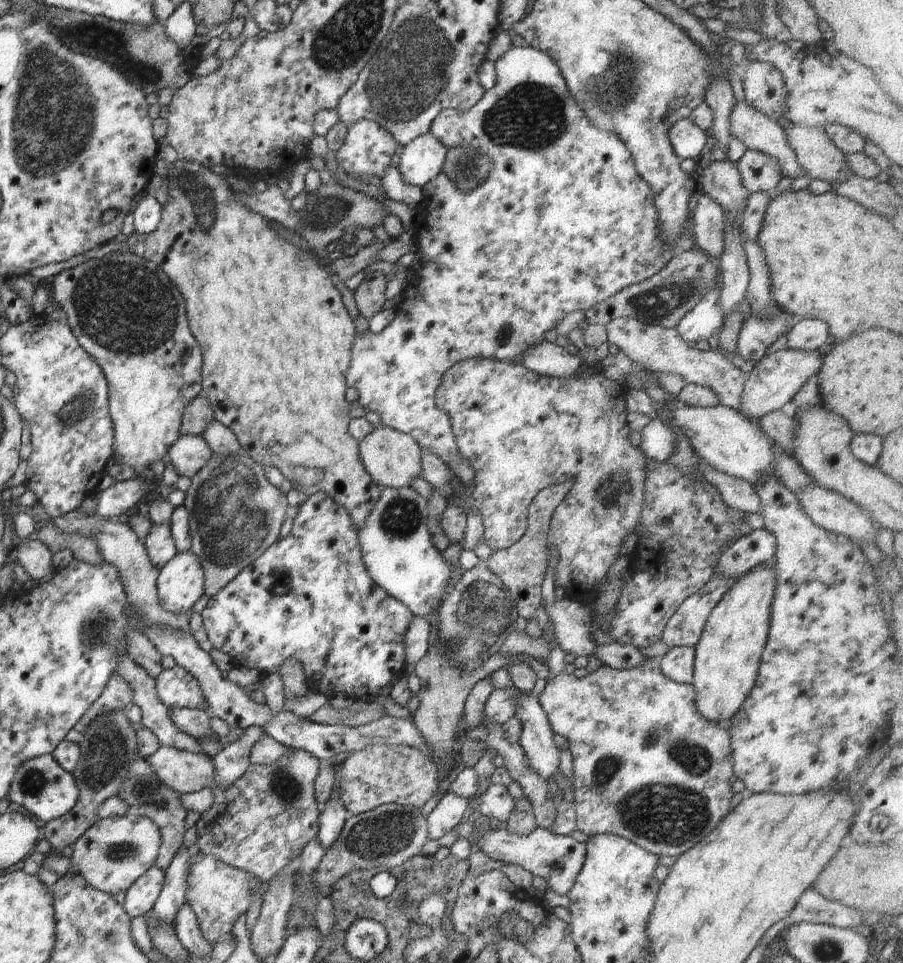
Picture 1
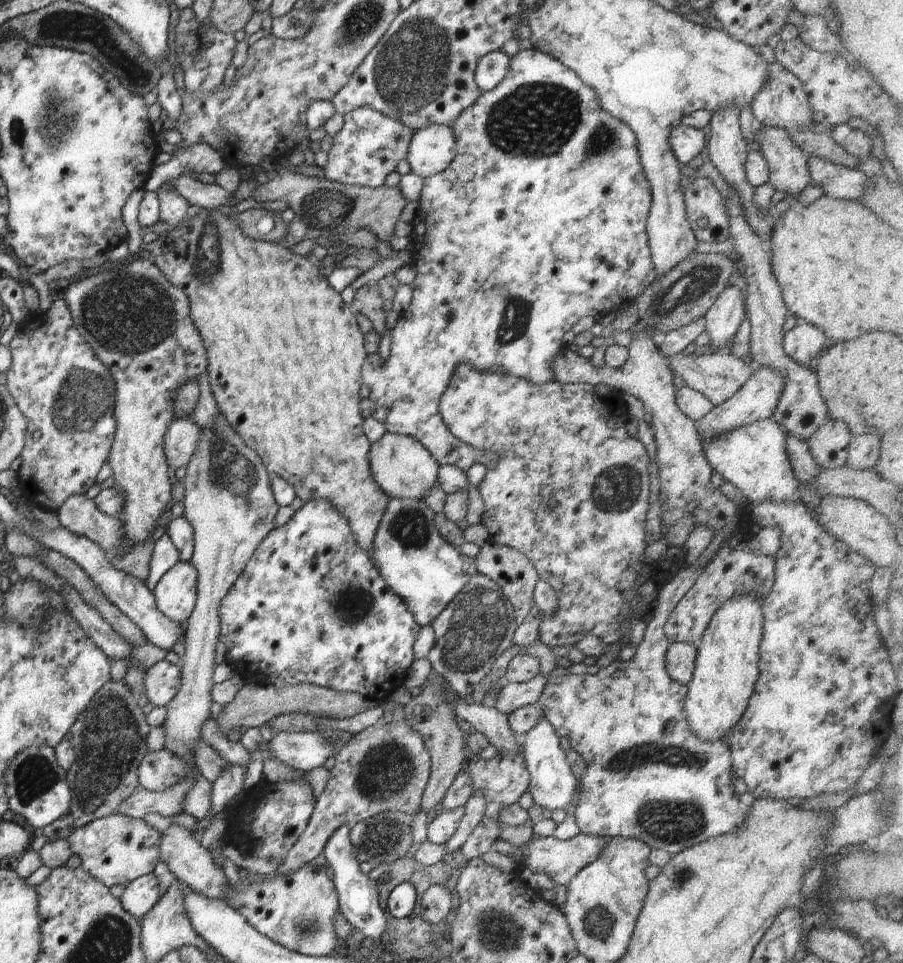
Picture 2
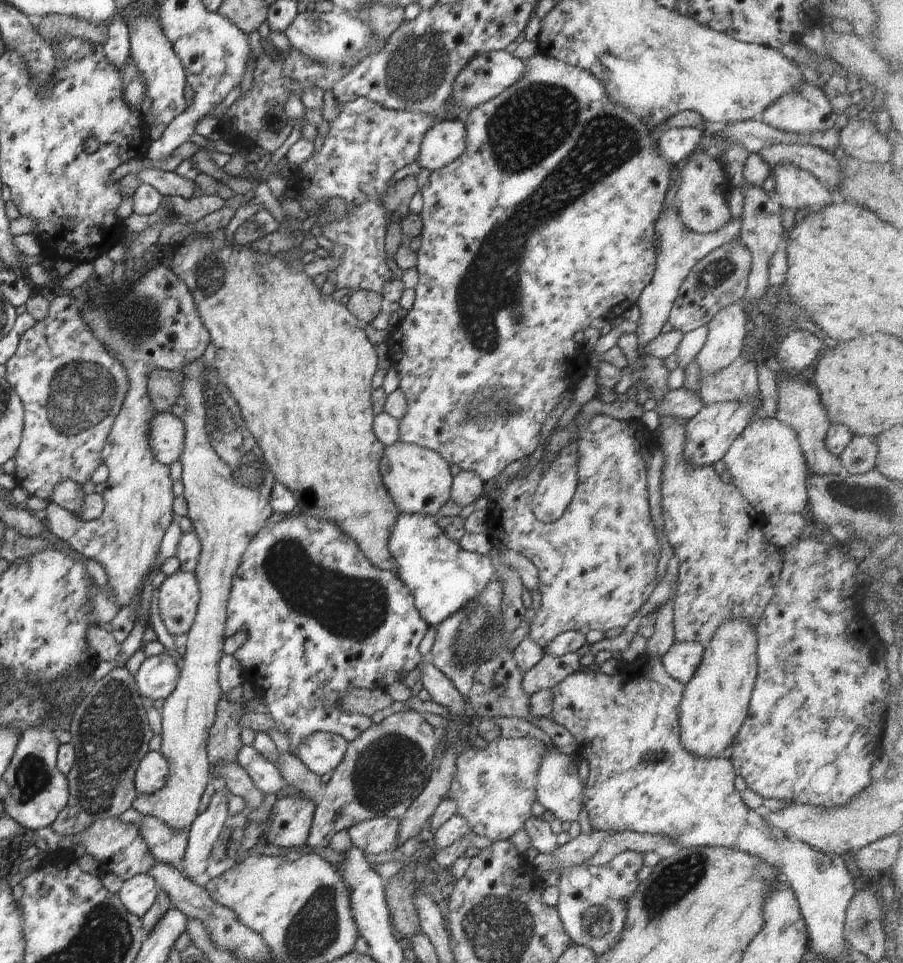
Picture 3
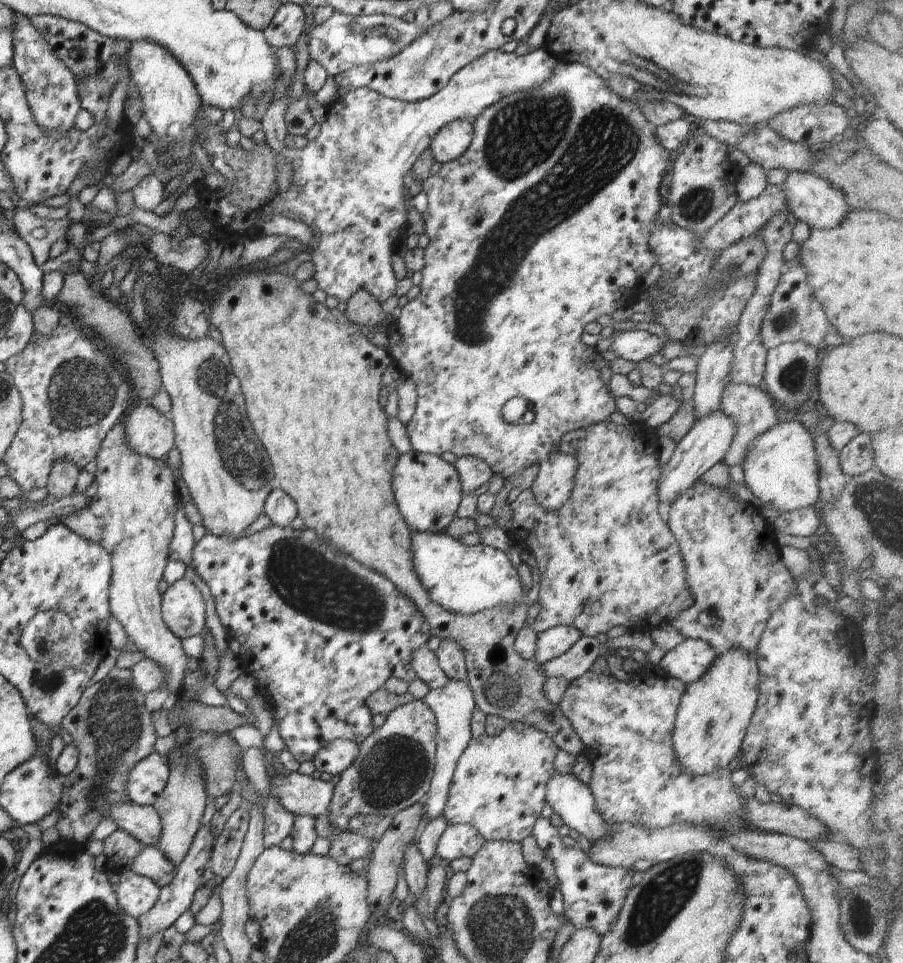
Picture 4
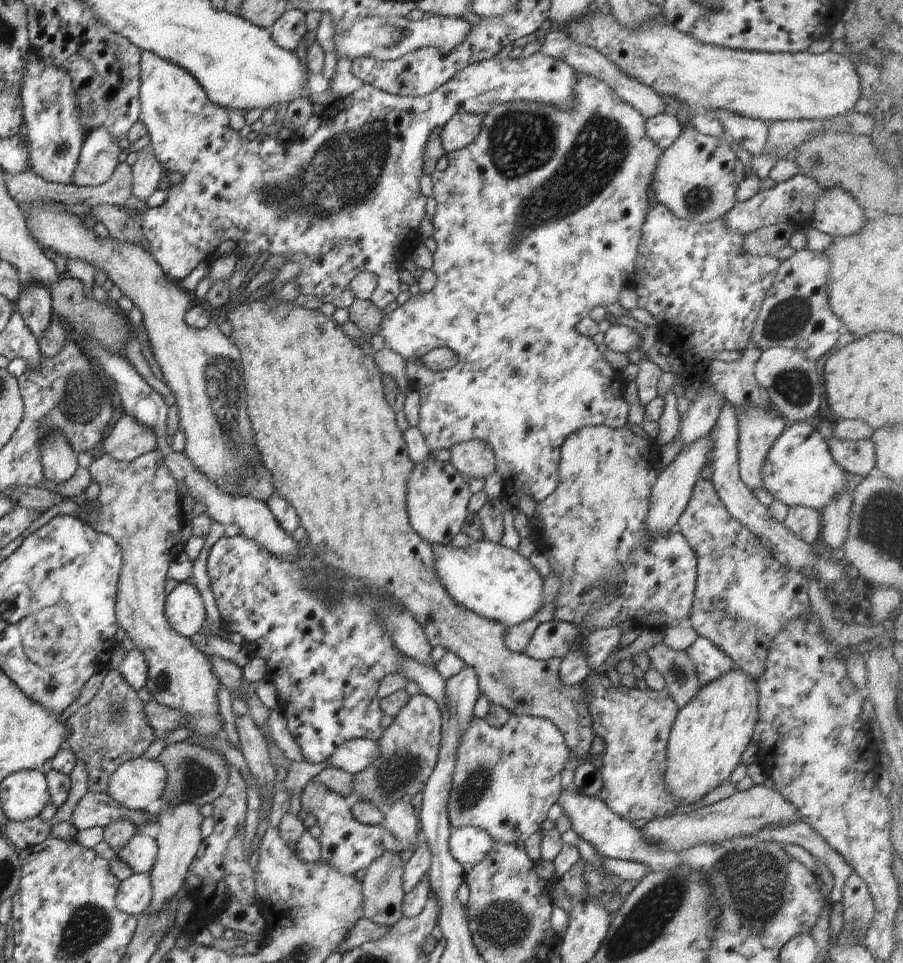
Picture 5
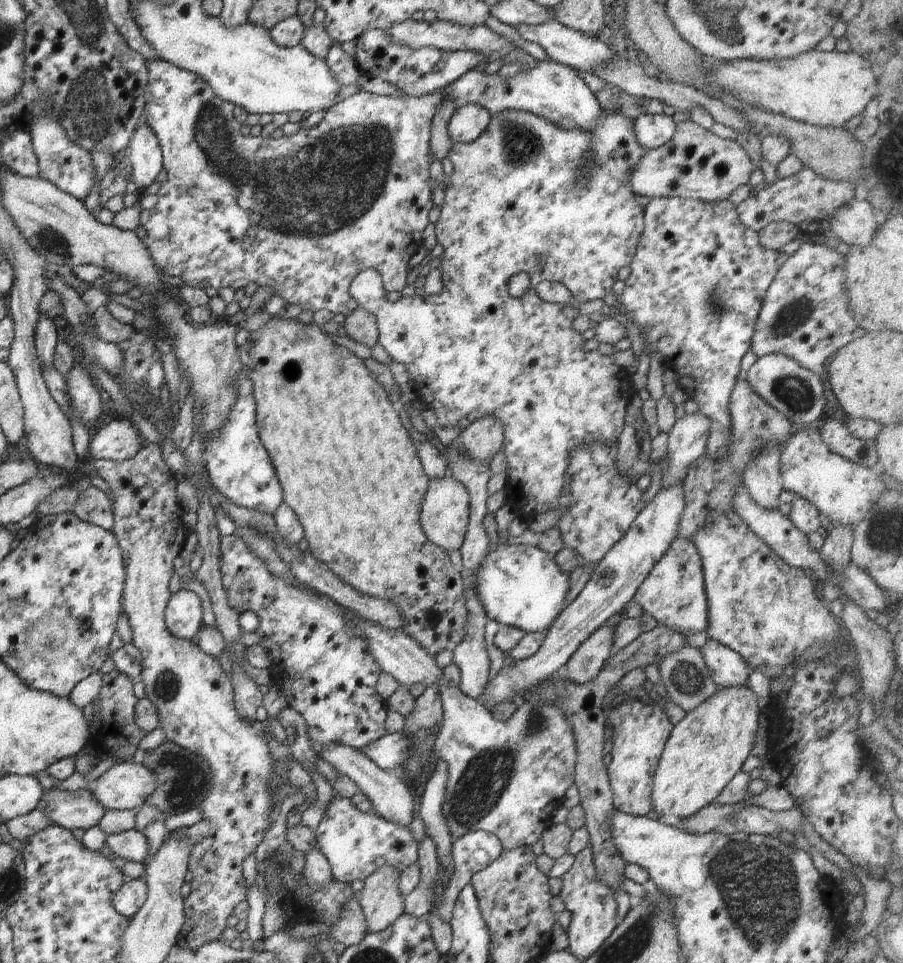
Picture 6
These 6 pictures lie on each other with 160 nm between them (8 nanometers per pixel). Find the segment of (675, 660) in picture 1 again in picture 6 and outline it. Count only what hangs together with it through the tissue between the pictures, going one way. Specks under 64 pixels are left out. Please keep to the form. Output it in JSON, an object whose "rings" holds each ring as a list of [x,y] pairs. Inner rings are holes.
{"rings":[[[709,639],[706,646],[699,650],[710,668],[712,680],[719,688],[748,687],[749,667],[740,654],[713,639]]]}

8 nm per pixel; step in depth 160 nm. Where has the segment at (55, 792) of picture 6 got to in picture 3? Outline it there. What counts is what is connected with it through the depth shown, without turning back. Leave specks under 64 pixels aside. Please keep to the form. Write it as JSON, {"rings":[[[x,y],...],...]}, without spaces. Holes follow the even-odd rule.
{"rings":[[[146,815],[144,820],[136,825],[154,858],[182,872],[182,860],[189,838],[189,828],[176,830],[163,820],[150,815]]]}

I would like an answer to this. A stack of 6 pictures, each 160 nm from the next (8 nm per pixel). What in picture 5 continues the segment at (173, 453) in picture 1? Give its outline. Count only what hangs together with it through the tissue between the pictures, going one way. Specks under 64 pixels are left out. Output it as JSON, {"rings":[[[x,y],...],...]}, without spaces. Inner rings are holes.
{"rings":[[[126,413],[114,424],[112,432],[108,438],[102,440],[97,450],[114,460],[132,463],[132,460],[155,449],[154,432]]]}

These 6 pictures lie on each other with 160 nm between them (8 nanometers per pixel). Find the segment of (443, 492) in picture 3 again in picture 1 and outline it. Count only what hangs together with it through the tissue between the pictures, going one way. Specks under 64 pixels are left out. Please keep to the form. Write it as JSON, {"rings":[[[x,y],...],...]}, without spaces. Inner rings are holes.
{"rings":[[[380,425],[359,440],[359,453],[364,468],[376,484],[397,489],[410,487],[410,481],[421,474],[421,446],[409,434]]]}

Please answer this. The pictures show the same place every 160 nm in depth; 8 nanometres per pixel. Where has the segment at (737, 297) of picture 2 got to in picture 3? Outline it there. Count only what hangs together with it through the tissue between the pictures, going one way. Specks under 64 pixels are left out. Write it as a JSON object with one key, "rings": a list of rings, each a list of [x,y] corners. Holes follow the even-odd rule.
{"rings":[[[743,302],[726,305],[707,324],[706,344],[697,354],[697,363],[702,374],[709,375],[732,364],[743,349],[748,315],[743,311]]]}

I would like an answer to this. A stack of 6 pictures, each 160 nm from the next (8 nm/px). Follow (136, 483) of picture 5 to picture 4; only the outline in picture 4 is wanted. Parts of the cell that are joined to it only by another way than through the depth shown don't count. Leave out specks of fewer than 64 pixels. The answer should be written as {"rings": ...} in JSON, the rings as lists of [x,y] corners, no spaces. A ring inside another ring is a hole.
{"rings":[[[136,402],[123,412],[120,419],[108,431],[101,442],[96,462],[97,471],[94,474],[98,482],[98,490],[90,499],[89,507],[77,515],[59,520],[68,530],[86,540],[99,544],[108,551],[111,558],[111,579],[109,588],[110,612],[122,624],[128,636],[130,647],[144,652],[149,659],[155,660],[166,673],[167,688],[176,694],[184,690],[184,675],[189,656],[184,653],[181,640],[167,627],[161,613],[162,595],[158,592],[158,582],[163,578],[164,569],[171,564],[168,558],[168,545],[171,543],[175,529],[175,512],[180,502],[176,478],[162,459],[153,459],[134,452],[125,437],[125,422]]]}

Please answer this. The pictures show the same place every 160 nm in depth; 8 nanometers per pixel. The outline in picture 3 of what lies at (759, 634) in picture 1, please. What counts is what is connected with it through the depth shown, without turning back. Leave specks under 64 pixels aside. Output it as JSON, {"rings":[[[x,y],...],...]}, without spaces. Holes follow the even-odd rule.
{"rings":[[[732,617],[720,623],[715,634],[705,644],[704,654],[694,676],[685,685],[679,706],[680,738],[684,748],[702,758],[721,756],[734,740],[748,716],[749,700],[757,677],[757,630],[749,620]]]}

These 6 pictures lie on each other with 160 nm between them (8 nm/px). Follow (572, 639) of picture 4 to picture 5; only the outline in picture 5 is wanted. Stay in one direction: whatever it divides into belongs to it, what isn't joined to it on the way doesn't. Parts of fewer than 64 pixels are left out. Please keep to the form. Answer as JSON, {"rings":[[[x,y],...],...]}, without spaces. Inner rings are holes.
{"rings":[[[564,621],[540,623],[523,654],[538,660],[563,659],[570,649],[578,645],[582,635],[582,630],[576,625]]]}

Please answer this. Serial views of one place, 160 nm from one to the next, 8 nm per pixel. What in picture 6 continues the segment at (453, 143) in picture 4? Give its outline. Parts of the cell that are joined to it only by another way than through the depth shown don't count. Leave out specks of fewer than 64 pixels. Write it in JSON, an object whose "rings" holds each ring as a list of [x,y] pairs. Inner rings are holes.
{"rings":[[[466,104],[456,109],[448,124],[448,134],[453,143],[472,143],[476,141],[491,122],[491,114],[478,104]]]}

